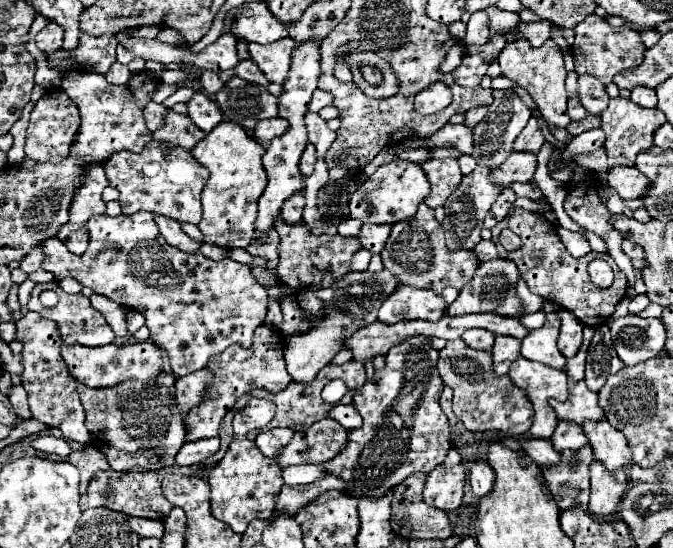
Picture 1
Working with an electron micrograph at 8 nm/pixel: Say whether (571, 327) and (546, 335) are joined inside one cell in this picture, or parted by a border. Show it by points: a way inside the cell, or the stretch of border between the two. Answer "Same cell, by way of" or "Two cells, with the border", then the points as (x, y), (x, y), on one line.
Two cells, with the border (557, 313), (562, 322), (557, 346), (560, 353), (567, 358)

